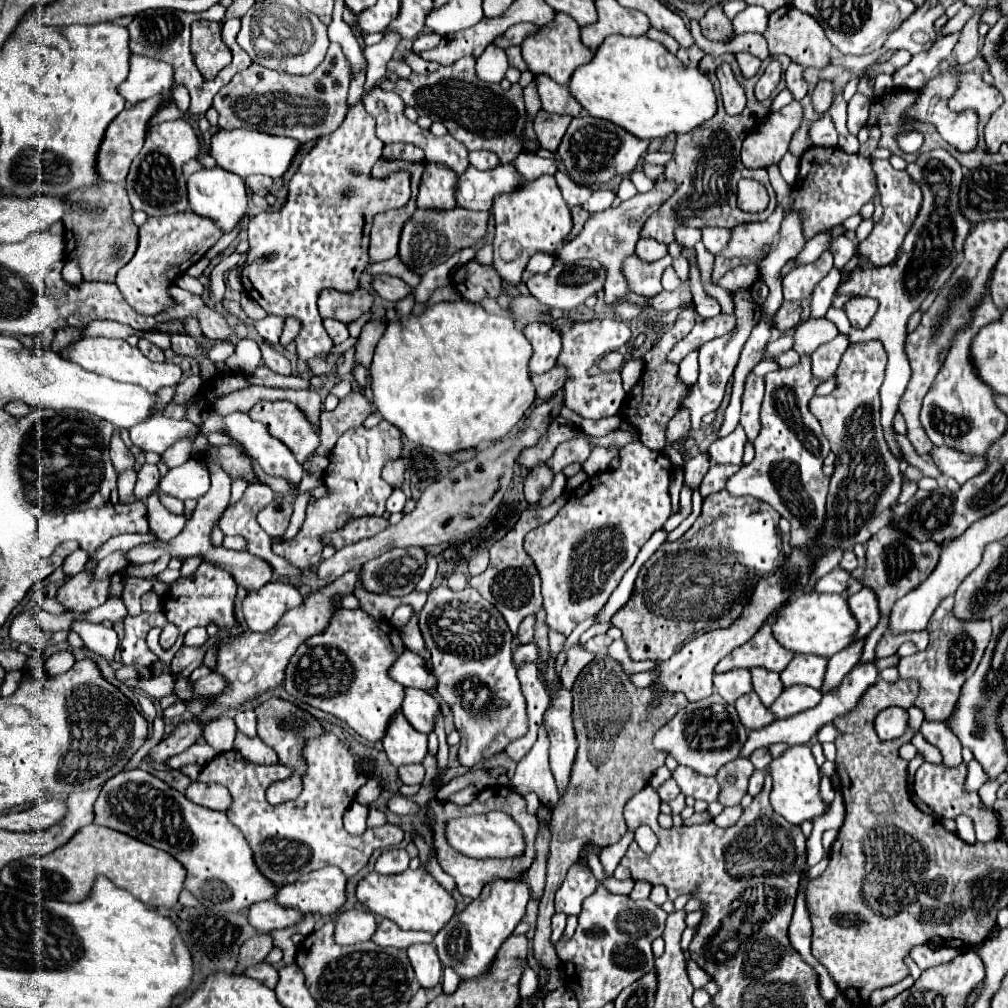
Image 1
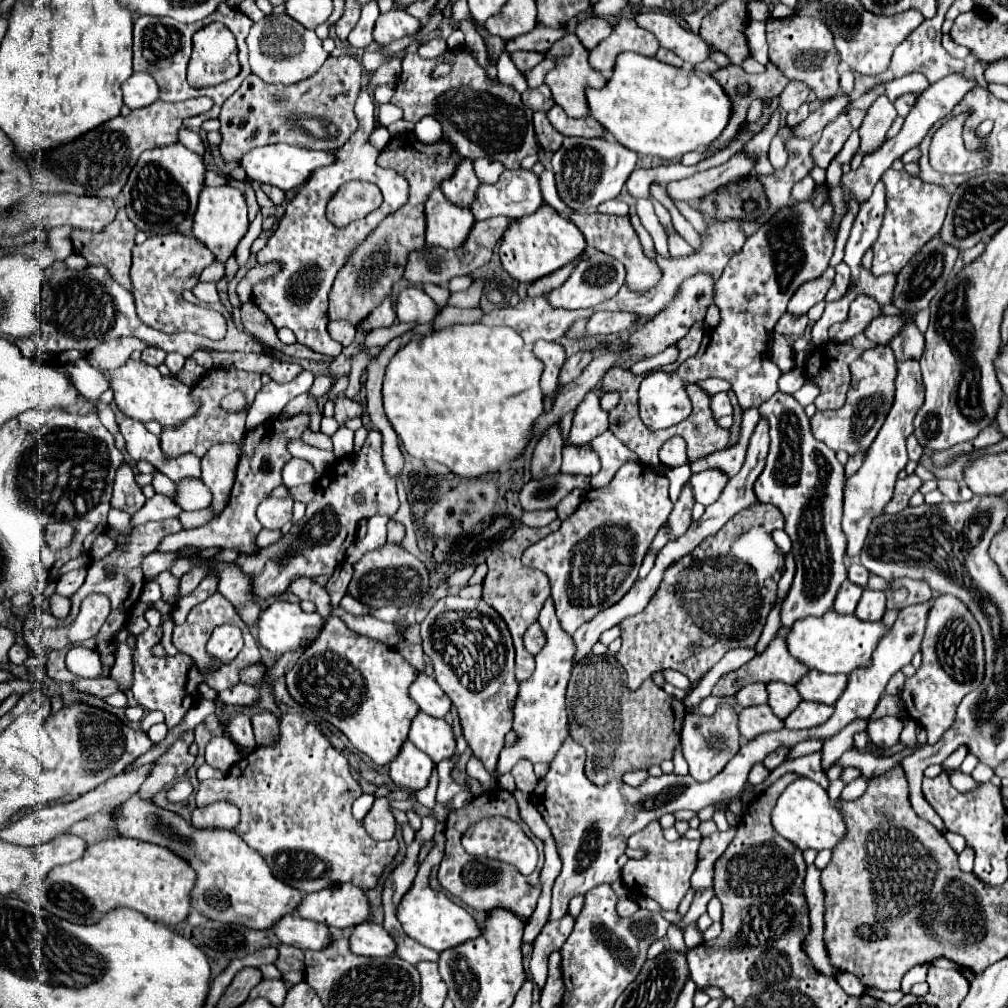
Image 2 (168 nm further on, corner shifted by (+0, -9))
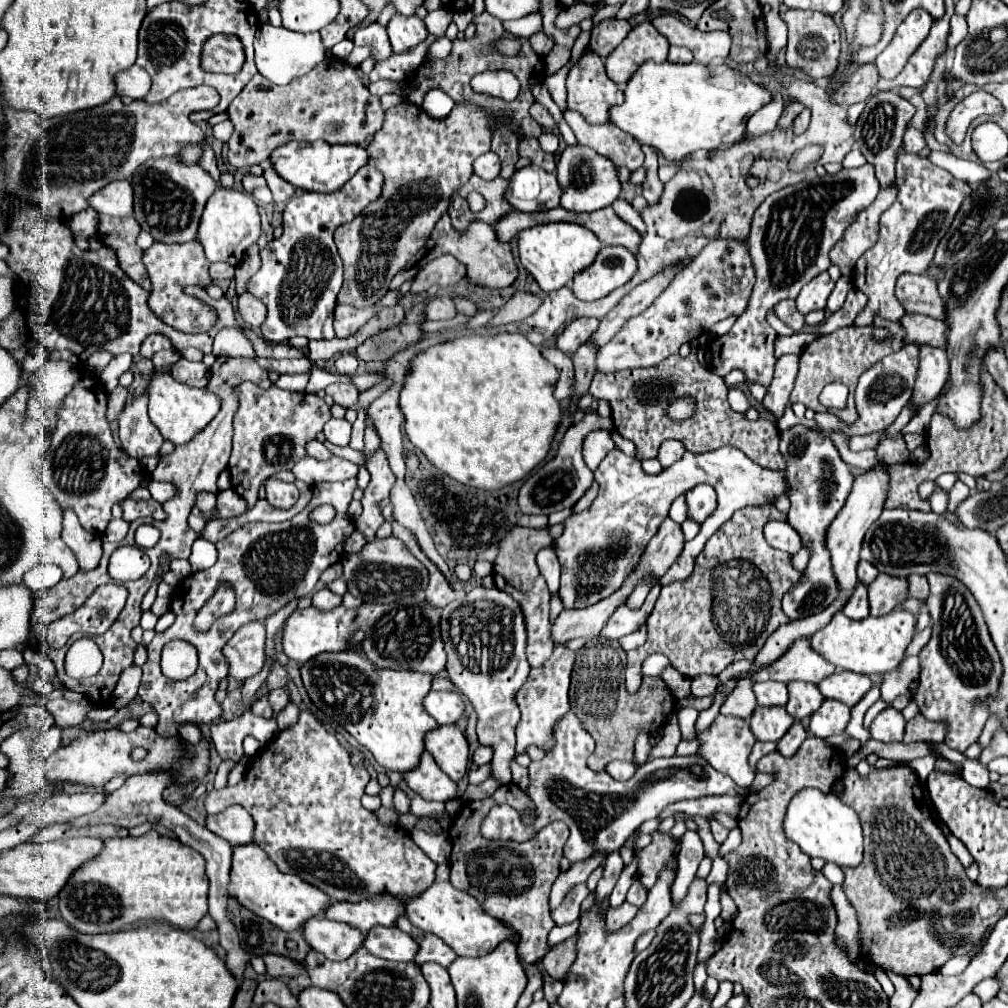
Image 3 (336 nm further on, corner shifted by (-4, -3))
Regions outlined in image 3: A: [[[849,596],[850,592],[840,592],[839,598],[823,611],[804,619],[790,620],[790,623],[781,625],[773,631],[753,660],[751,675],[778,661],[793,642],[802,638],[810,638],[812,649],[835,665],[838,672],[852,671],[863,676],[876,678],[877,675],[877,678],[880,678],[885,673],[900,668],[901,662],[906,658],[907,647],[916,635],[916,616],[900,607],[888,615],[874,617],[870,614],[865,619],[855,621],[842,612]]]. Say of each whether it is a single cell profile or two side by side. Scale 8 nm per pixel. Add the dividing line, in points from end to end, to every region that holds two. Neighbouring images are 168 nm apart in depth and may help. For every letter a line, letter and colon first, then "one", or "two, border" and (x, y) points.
A: two, border (841, 611), (839, 610), (826, 625), (810, 638)

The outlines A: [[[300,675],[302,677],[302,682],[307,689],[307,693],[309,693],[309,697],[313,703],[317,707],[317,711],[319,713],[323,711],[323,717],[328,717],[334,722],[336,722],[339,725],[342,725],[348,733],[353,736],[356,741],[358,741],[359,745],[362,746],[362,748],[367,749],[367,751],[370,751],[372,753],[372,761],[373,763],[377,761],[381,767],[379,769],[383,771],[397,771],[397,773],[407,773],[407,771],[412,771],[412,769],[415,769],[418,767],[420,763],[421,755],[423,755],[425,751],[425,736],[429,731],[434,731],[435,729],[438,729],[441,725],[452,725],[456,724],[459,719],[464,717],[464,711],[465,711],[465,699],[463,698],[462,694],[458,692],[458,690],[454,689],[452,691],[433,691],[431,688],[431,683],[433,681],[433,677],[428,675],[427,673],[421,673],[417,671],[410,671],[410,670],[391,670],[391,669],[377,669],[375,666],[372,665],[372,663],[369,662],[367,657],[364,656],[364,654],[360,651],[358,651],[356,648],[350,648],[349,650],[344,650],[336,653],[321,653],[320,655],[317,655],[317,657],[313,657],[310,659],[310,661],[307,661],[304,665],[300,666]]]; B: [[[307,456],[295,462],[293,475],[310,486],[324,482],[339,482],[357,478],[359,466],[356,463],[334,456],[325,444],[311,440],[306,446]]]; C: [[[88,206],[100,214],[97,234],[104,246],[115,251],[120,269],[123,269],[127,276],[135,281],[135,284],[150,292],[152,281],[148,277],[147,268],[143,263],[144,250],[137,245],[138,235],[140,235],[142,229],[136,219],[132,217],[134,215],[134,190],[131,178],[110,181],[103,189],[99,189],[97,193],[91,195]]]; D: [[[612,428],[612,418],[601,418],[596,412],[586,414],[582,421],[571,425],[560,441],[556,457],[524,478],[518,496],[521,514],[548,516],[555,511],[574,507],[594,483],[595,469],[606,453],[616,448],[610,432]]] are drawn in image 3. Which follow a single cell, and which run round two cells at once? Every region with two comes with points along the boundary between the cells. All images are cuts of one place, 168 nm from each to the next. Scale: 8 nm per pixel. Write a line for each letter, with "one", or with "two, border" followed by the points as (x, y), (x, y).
A: two, border (431, 689), (423, 697), (423, 706), (440, 725)
B: two, border (307, 456), (313, 456), (319, 460), (327, 460), (333, 457)
C: two, border (100, 216), (116, 216), (131, 216)
D: two, border (609, 431), (605, 428), (594, 428), (582, 440), (582, 458), (584, 463), (593, 472)

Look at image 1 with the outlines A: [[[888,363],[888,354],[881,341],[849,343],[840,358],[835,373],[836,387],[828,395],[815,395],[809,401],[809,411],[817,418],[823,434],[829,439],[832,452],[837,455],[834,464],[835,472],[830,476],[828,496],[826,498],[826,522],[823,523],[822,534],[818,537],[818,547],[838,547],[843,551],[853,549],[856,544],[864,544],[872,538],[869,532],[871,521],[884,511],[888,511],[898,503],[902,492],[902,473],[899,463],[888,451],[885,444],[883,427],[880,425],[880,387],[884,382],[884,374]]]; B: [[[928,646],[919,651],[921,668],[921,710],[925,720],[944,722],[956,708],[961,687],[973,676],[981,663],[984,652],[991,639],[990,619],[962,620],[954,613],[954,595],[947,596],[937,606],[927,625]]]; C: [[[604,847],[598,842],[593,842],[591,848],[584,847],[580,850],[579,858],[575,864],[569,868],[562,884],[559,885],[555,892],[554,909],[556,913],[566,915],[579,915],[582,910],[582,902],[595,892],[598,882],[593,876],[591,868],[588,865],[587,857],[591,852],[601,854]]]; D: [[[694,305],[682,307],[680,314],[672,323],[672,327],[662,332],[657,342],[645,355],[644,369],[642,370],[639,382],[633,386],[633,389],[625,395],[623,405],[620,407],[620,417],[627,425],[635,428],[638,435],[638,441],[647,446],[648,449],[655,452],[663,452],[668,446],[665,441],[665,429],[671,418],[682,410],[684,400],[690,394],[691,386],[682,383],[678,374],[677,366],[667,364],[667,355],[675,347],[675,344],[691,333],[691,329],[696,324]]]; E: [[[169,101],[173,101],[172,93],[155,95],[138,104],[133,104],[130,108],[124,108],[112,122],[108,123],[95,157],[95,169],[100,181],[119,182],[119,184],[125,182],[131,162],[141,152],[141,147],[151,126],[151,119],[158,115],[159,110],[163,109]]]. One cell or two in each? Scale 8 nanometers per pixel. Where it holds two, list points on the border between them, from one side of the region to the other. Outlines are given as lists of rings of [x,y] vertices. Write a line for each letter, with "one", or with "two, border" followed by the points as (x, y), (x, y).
A: one
B: one
C: one
D: one
E: one

